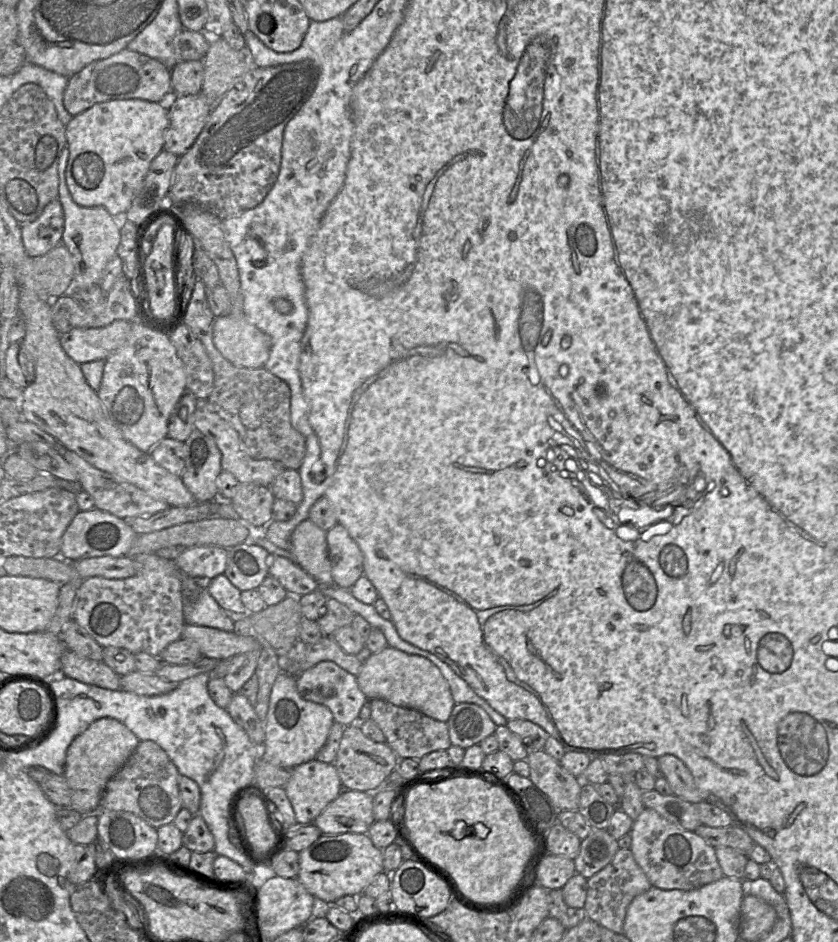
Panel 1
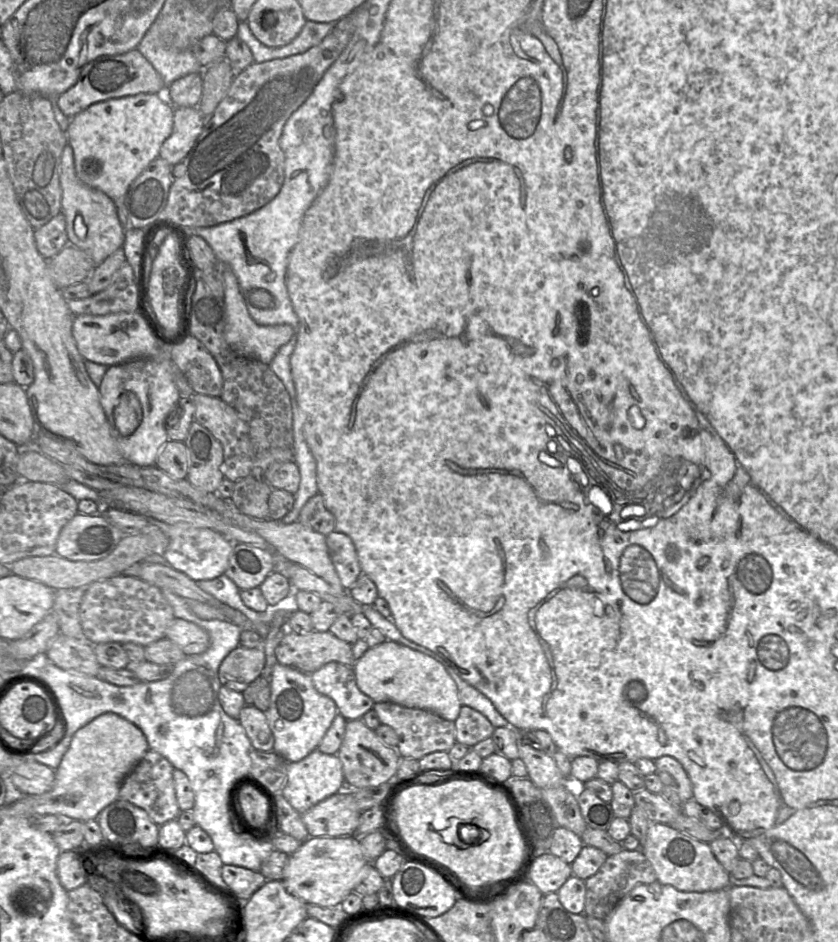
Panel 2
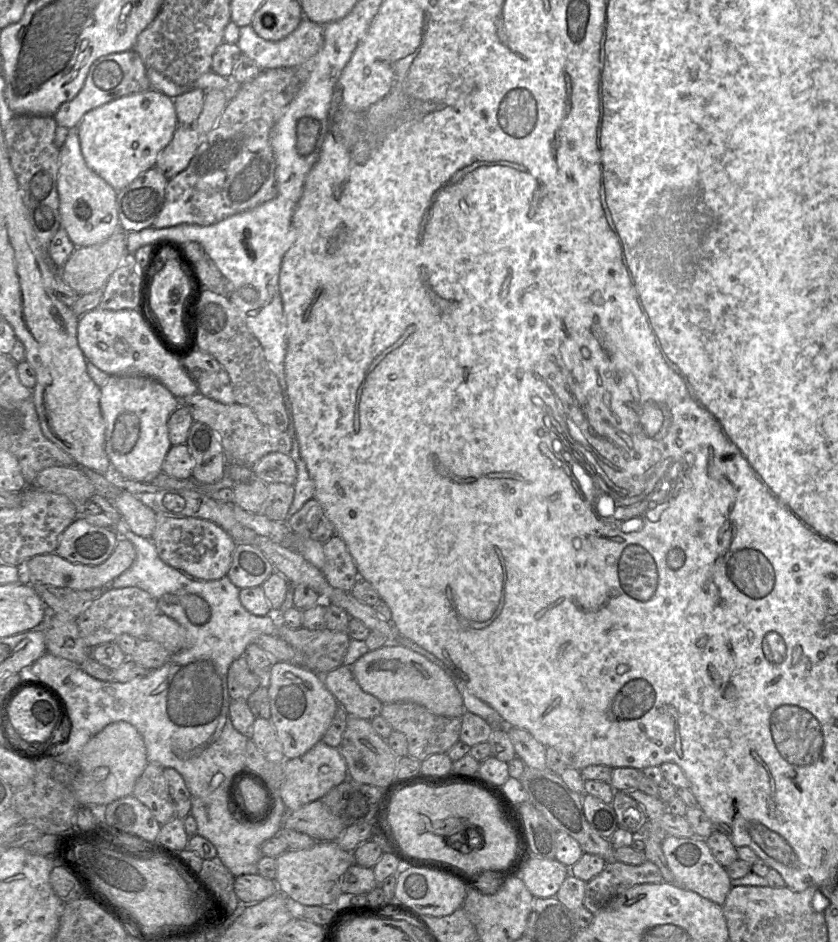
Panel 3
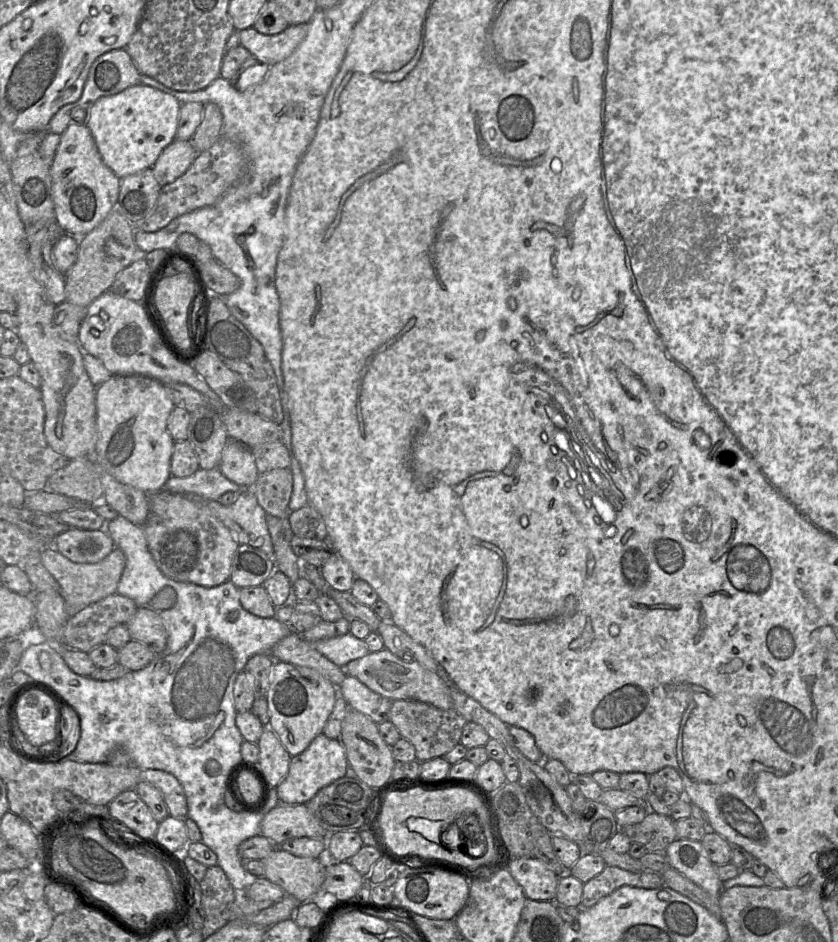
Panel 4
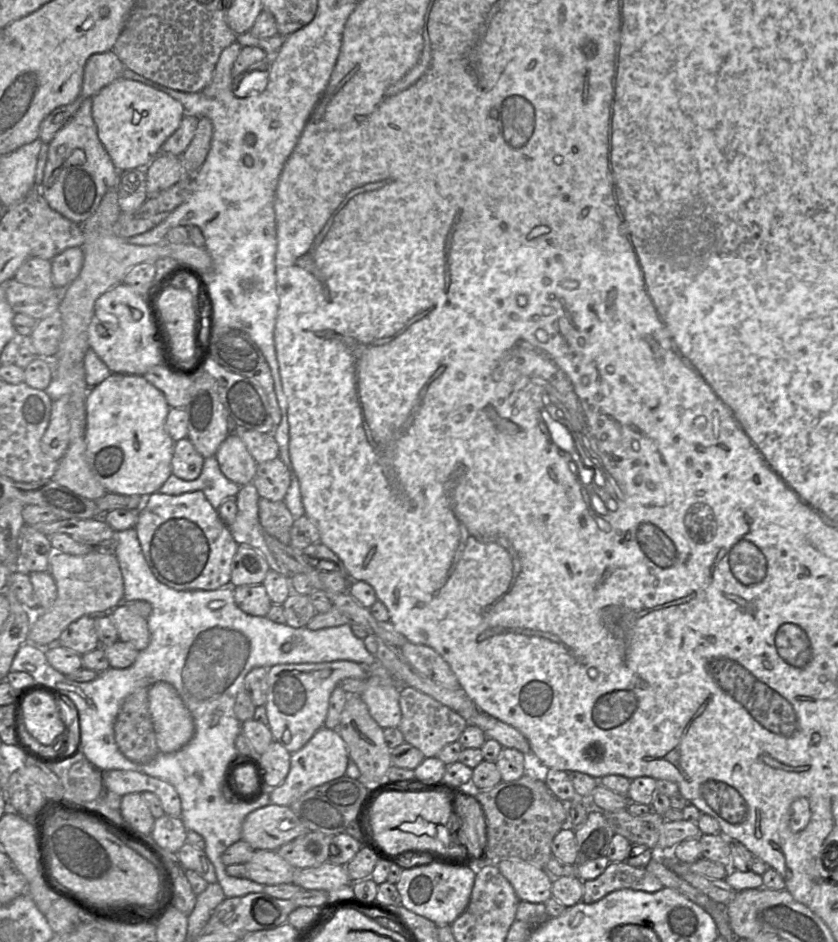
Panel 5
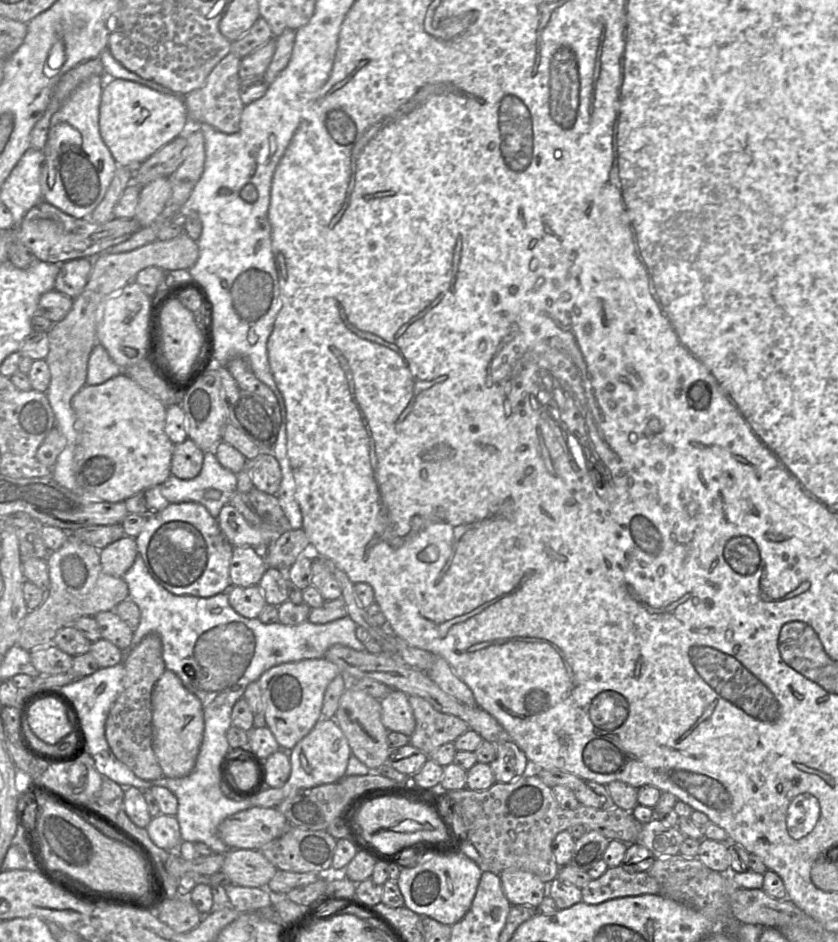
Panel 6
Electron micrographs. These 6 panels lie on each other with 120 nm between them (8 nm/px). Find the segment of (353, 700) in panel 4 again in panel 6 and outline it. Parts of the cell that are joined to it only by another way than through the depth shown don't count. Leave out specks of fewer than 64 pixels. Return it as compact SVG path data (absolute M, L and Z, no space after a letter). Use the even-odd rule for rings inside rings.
M392 690L380 700L381 720L388 731L395 731L411 736L415 730L415 718L408 695L399 690Z

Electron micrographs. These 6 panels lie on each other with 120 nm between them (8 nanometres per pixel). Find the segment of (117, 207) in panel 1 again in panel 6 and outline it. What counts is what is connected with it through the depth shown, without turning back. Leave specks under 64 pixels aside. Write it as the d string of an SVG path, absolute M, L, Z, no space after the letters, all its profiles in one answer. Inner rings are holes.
M106 79L101 94L99 130L119 166L136 167L177 137L185 135L190 128L190 120L182 98L185 96L163 94L134 81Z

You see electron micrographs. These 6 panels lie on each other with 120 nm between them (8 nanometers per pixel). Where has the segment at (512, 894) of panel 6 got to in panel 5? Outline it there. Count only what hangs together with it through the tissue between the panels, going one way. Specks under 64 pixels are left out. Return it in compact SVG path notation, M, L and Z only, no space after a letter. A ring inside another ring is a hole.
M518 858L495 861L502 875L511 883L520 901L544 903L552 897L553 877L546 871Z

